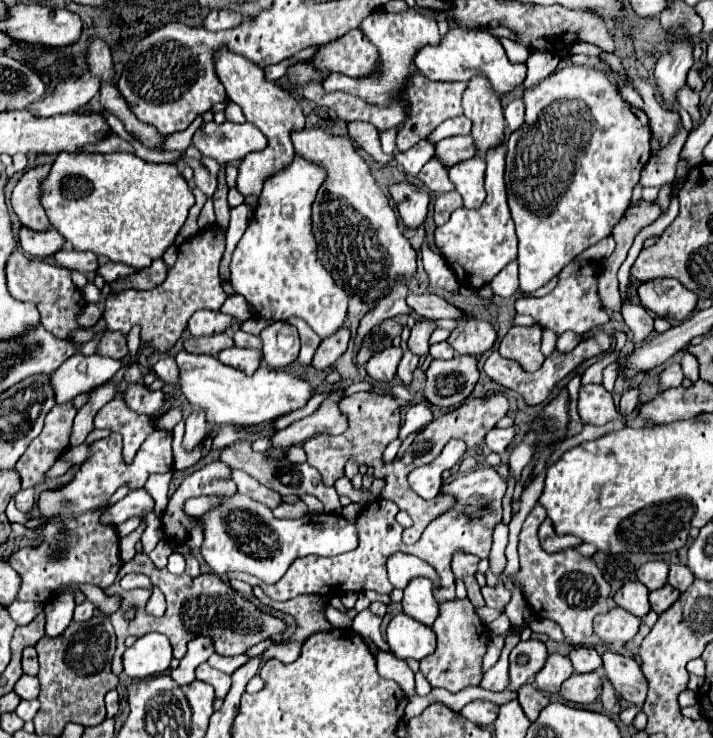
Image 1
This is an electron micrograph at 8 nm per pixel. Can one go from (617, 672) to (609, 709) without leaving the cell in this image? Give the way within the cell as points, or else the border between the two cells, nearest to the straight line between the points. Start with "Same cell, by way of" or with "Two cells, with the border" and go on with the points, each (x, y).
Two cells, with the border (603, 674), (605, 676), (608, 676), (608, 679), (610, 679), (610, 681), (612, 682), (612, 685), (614, 686), (614, 689), (617, 691), (618, 695)

